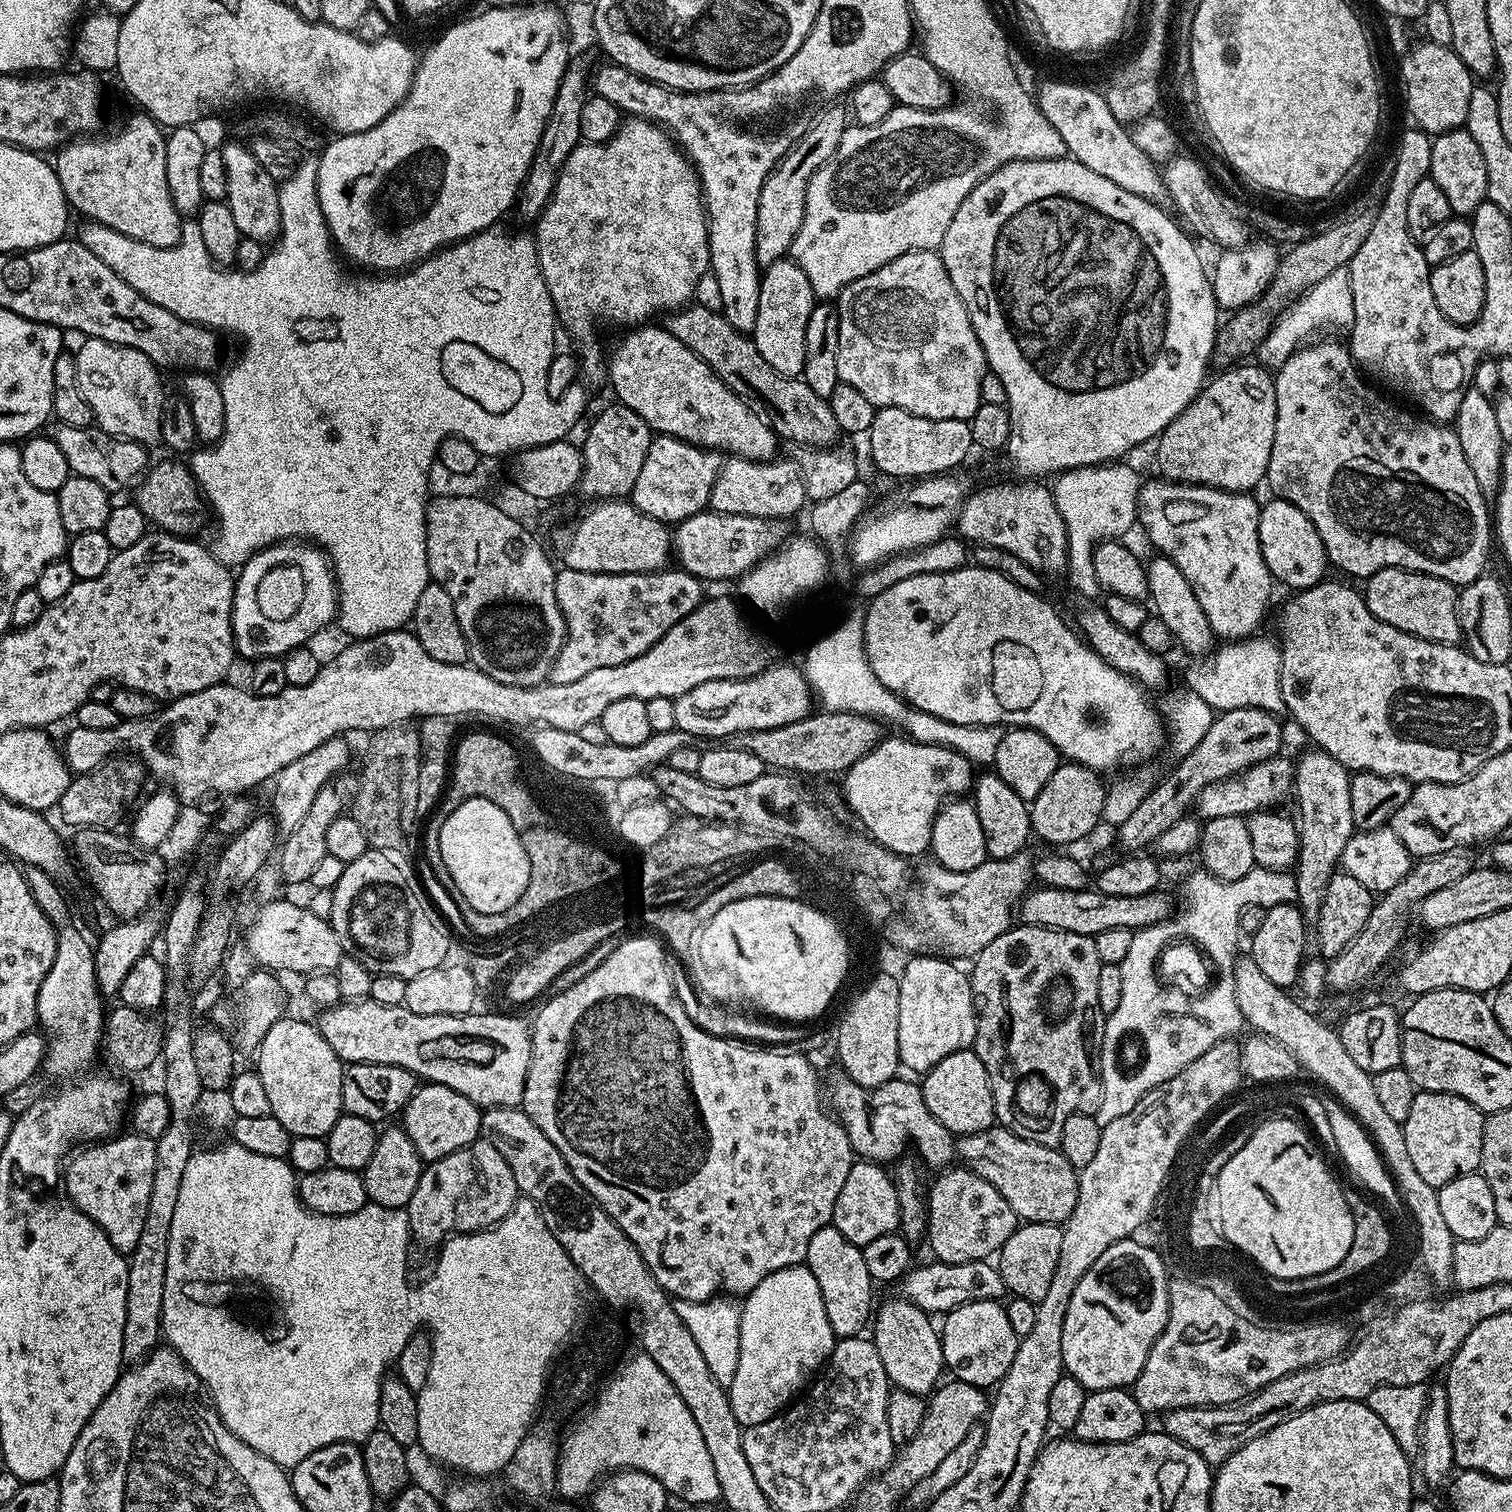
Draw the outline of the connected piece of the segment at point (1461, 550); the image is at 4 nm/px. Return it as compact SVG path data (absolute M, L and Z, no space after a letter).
M1320 344L1317 348L1310 347L1311 346L1301 347L1299 351L1295 352L1293 356L1289 357L1289 359L1279 367L1279 370L1274 376L1274 383L1276 385L1276 425L1274 426L1274 446L1270 450L1270 462L1268 463L1266 484L1269 484L1269 486L1276 491L1273 493L1275 493L1279 499L1290 501L1295 508L1302 510L1302 514L1306 514L1310 518L1310 522L1316 527L1318 534L1324 543L1324 555L1327 563L1329 565L1337 564L1342 571L1349 572L1352 576L1367 578L1373 576L1378 570L1386 570L1387 568L1404 568L1408 572L1424 572L1428 576L1437 576L1451 584L1463 586L1468 584L1471 580L1476 580L1478 577L1485 575L1486 568L1484 568L1484 563L1488 560L1488 532L1490 536L1490 508L1489 505L1488 508L1484 505L1486 495L1480 488L1478 480L1474 476L1474 472L1471 470L1469 463L1466 462L1466 454L1463 453L1462 446L1459 445L1459 438L1456 437L1455 431L1448 426L1439 426L1432 422L1427 422L1428 424L1426 424L1422 420L1415 420L1410 413L1403 412L1400 408L1395 408L1395 406L1388 400L1383 400L1383 398L1375 392L1375 390L1377 391L1375 387L1372 387L1373 389L1367 388L1367 386L1364 385L1365 377L1358 371L1357 365L1354 363L1347 347L1339 348L1336 344Z

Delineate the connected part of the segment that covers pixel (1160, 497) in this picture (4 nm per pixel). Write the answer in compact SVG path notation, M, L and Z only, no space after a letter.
M1179 482L1140 489L1138 520L1144 523L1155 551L1169 556L1182 570L1206 614L1208 628L1228 640L1243 641L1259 629L1274 587L1257 536L1261 505L1254 497Z

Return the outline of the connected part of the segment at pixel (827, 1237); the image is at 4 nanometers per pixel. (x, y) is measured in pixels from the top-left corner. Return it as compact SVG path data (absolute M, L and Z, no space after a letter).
M823 1228L818 1230L818 1234L814 1234L814 1238L810 1238L806 1266L812 1271L814 1278L818 1278L818 1290L826 1306L826 1318L832 1327L833 1336L843 1338L861 1335L865 1331L864 1323L867 1320L869 1323L874 1312L874 1281L870 1270L866 1270L866 1258L861 1245L849 1242L837 1228Z

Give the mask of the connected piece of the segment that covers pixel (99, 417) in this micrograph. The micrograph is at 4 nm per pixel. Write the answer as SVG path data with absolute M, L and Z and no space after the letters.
M99 338L83 341L77 352L76 388L90 406L95 427L124 440L152 446L160 440L160 376L157 365L137 348L125 348L123 344L111 344Z

